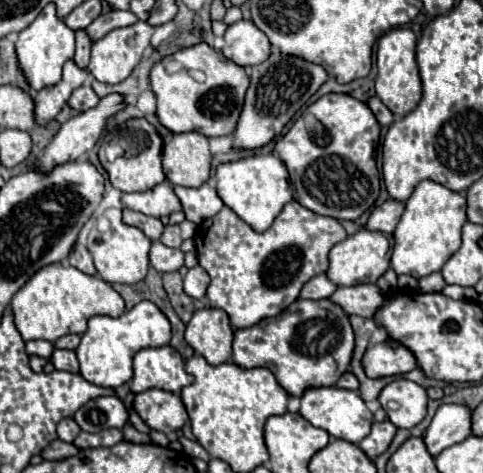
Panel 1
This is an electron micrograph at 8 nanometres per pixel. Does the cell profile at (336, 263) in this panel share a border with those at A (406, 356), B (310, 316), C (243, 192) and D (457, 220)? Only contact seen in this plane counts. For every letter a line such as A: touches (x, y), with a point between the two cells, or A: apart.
A: apart
B: apart
C: apart
D: touches (392, 249)

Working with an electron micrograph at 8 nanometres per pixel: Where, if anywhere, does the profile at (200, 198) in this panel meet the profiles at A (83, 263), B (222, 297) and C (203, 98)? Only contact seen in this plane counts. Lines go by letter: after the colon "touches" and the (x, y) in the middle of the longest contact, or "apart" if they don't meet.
A: apart
B: touches (211, 216)
C: apart

